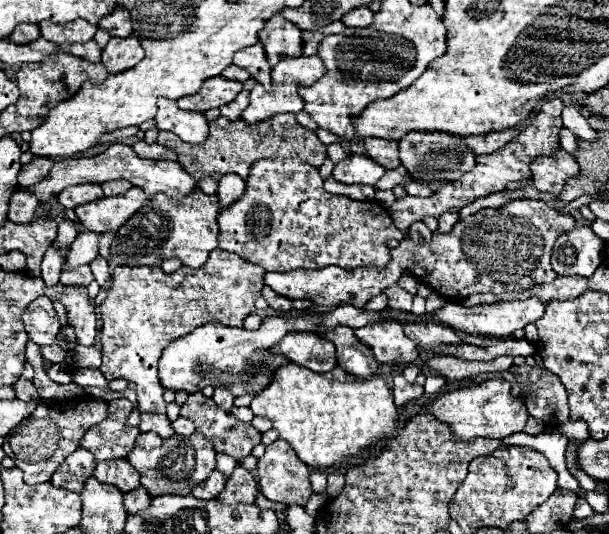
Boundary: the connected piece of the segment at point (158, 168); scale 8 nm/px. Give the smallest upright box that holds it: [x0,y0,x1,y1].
[28,143,198,201]

